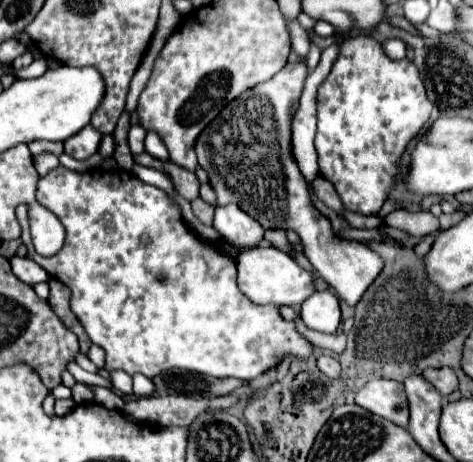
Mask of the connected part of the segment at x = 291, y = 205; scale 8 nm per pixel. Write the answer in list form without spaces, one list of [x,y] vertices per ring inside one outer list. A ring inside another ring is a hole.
[[[304,61],[284,65],[276,77],[244,91],[228,103],[198,135],[194,149],[200,167],[208,173],[218,205],[238,205],[266,231],[296,231],[306,249],[306,257],[318,275],[340,299],[354,307],[370,283],[378,277],[384,263],[368,245],[338,237],[328,217],[312,205],[308,183],[292,153],[292,121],[300,105],[306,77],[308,71]]]

